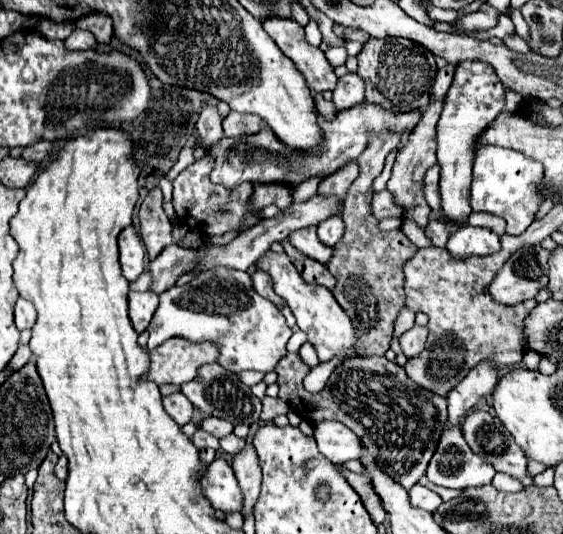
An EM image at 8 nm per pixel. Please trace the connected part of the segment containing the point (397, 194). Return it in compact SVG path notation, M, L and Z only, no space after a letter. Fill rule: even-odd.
M448 64L446 68L438 70L438 76L436 76L436 82L434 82L434 88L432 88L432 94L436 96L436 102L432 106L428 106L424 110L424 116L420 120L420 124L416 126L414 134L410 136L410 140L404 144L404 148L398 152L396 156L396 164L392 168L392 176L388 180L388 190L394 194L394 200L398 202L398 206L402 208L402 220L412 220L416 222L420 228L426 228L428 224L428 214L430 214L430 206L426 204L426 198L422 194L422 178L426 176L426 170L430 166L436 164L436 144L434 144L434 134L436 134L436 122L440 118L440 112L442 112L442 98L446 96L448 88L450 88L450 82L454 78L454 70L456 66Z

